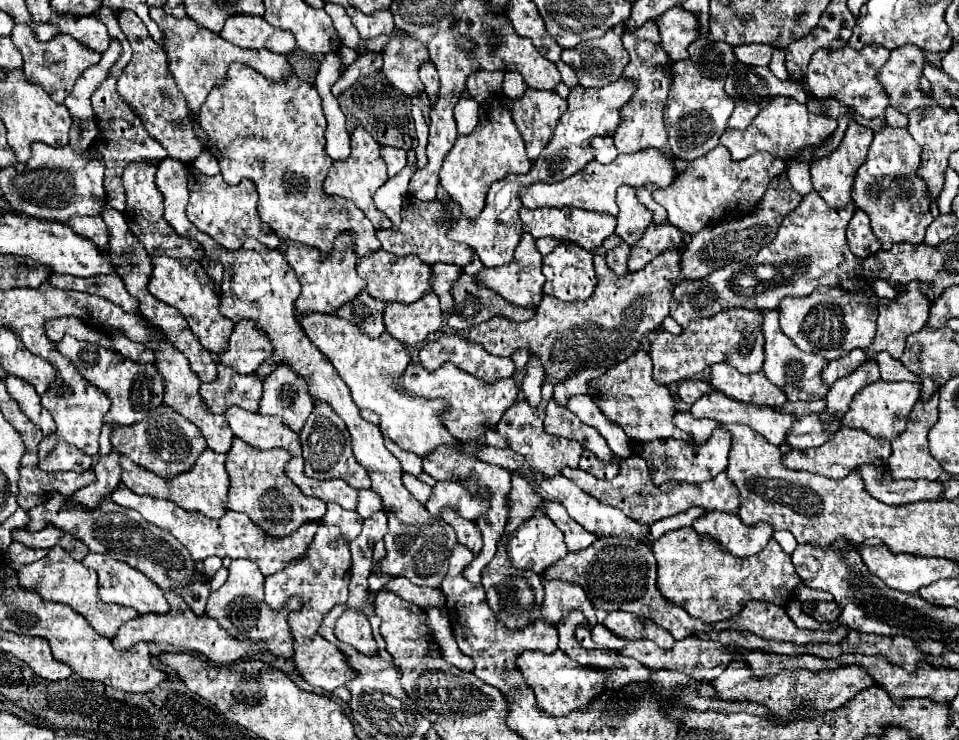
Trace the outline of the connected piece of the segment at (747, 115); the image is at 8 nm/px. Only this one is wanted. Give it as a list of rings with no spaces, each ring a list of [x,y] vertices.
[[[737,62],[733,66],[733,70],[727,74],[725,78],[725,92],[727,96],[735,98],[735,110],[729,118],[729,128],[735,128],[735,130],[745,130],[753,116],[765,108],[765,104],[769,104],[775,96],[787,96],[787,98],[795,98],[797,102],[805,102],[807,100],[807,92],[803,88],[803,84],[799,82],[793,82],[793,80],[779,80],[777,76],[773,76],[773,72],[767,68],[767,66],[745,66],[741,62]]]

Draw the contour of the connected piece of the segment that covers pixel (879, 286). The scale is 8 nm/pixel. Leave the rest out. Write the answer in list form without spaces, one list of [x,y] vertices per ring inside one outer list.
[[[875,280],[875,282],[871,282],[870,284],[879,298],[893,300],[897,297],[896,290],[886,280]]]

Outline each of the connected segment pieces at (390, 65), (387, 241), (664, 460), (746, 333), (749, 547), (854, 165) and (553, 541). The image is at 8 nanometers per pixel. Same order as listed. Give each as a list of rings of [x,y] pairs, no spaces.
[[[405,34],[403,38],[395,38],[385,44],[381,72],[391,82],[391,86],[413,98],[423,94],[419,68],[425,62],[429,62],[427,46],[421,40]]]
[[[411,194],[403,198],[403,208],[401,208],[401,224],[393,226],[389,230],[377,230],[377,238],[383,244],[383,250],[395,254],[395,256],[409,256],[415,254],[419,256],[425,264],[435,264],[435,262],[445,262],[445,264],[455,264],[459,268],[467,266],[471,262],[471,248],[467,244],[457,244],[447,240],[447,230],[451,228],[453,220],[461,214],[457,204],[453,200],[437,200],[437,202],[423,202]]]
[[[717,428],[717,432],[713,432],[711,440],[707,440],[701,446],[692,446],[692,444],[674,438],[661,438],[661,440],[651,440],[645,444],[635,444],[635,452],[637,456],[647,460],[653,484],[663,486],[667,482],[671,484],[701,484],[707,480],[713,480],[719,472],[725,470],[727,464],[727,454],[729,454],[729,432],[725,432],[723,428]]]
[[[733,308],[719,312],[713,318],[693,320],[681,336],[673,336],[669,332],[659,332],[653,340],[653,348],[649,352],[653,360],[653,378],[663,384],[675,384],[685,378],[693,378],[695,374],[703,372],[707,366],[715,362],[727,362],[729,366],[737,368],[741,374],[759,372],[763,368],[763,312],[747,310],[747,308]]]
[[[707,512],[701,516],[695,524],[695,532],[699,536],[709,536],[725,552],[743,558],[761,552],[773,536],[773,528],[769,528],[769,524],[745,526],[739,516],[723,512]]]
[[[851,122],[845,138],[841,140],[841,144],[835,148],[835,152],[831,152],[829,156],[817,160],[811,164],[811,182],[815,186],[815,192],[821,194],[821,198],[833,206],[833,208],[843,208],[845,204],[851,202],[851,188],[853,188],[853,180],[857,174],[859,164],[865,162],[867,156],[867,148],[873,140],[873,130],[871,128],[863,128],[857,122]]]
[[[533,516],[517,528],[513,540],[507,544],[509,560],[515,568],[541,574],[547,564],[567,556],[561,530],[547,516]]]

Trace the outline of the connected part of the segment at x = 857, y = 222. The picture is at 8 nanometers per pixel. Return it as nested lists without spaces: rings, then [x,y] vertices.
[[[857,210],[855,216],[851,218],[851,222],[849,222],[849,226],[847,226],[847,242],[849,242],[851,252],[853,252],[855,256],[859,256],[859,258],[871,256],[871,254],[875,254],[877,250],[881,250],[881,244],[879,244],[877,236],[873,234],[865,212]]]

